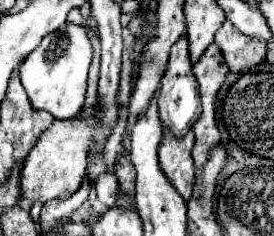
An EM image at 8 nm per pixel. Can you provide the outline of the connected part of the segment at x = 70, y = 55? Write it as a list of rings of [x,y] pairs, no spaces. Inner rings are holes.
[[[63,24],[57,32],[43,38],[39,48],[27,56],[19,68],[21,84],[29,96],[33,110],[45,110],[53,118],[73,118],[85,104],[87,72],[91,66],[91,44],[85,30],[77,24]]]

